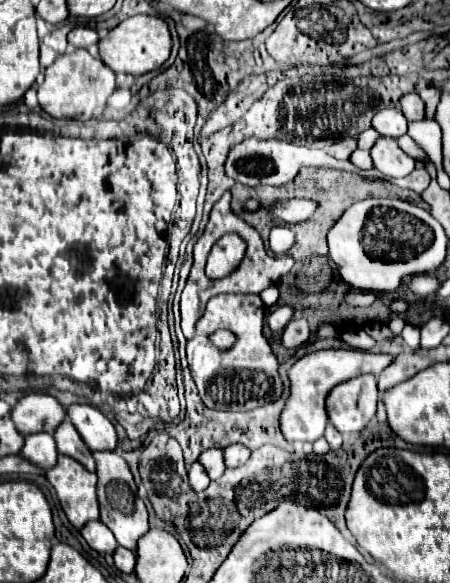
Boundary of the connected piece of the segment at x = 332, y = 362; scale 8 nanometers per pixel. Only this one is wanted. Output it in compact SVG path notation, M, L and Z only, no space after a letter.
M326 349L326 351L314 351L298 359L290 371L290 395L284 405L284 411L280 413L280 429L286 441L308 441L314 443L316 439L322 437L326 429L326 409L324 409L324 399L330 393L332 387L336 387L342 381L354 379L362 373L372 373L378 377L390 363L394 361L392 355L382 355L382 353L370 353L370 351L358 351L358 349Z

